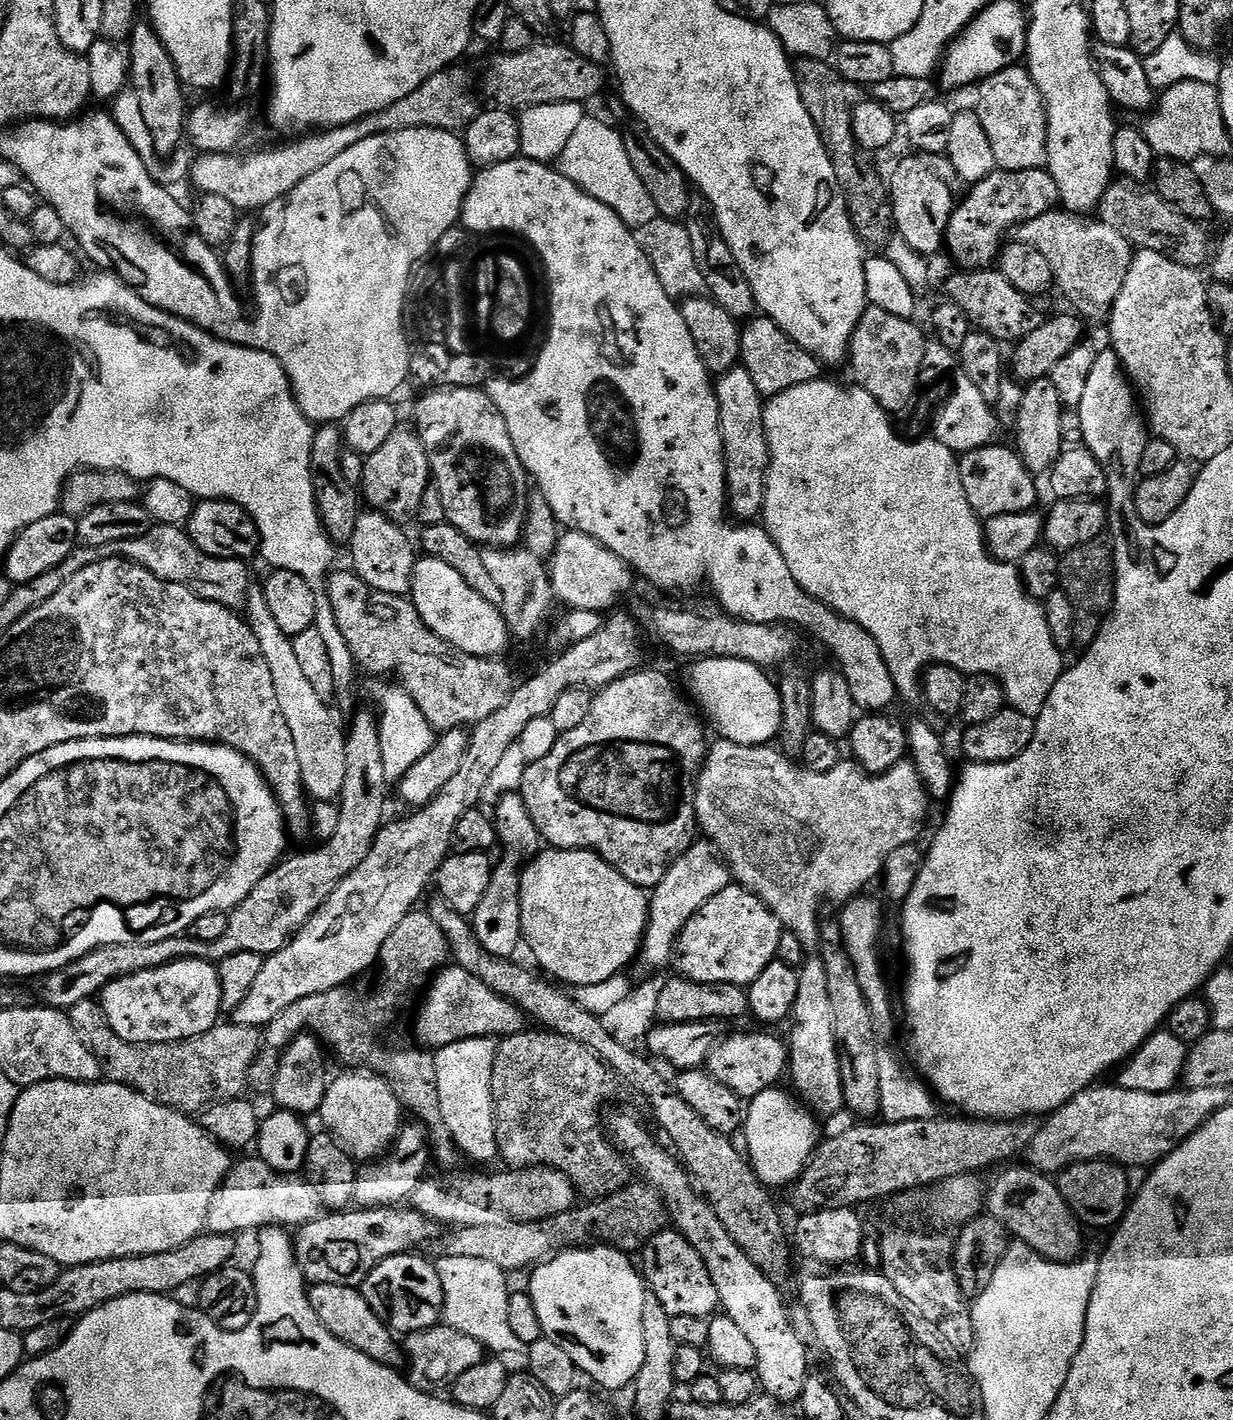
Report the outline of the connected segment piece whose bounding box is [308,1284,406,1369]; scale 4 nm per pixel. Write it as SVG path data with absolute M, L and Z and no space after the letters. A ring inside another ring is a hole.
M313 1284L308 1288L308 1301L310 1306L314 1306L314 1314L318 1314L318 1322L322 1322L322 1326L326 1326L326 1330L330 1330L330 1334L334 1334L334 1338L338 1338L346 1346L366 1354L371 1360L388 1365L389 1368L399 1369L405 1363L401 1341L384 1320L374 1314L370 1302L366 1302L359 1287Z

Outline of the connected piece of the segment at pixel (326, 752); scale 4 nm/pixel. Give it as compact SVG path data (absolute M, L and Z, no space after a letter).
M249 587L248 602L242 612L254 638L258 638L258 646L262 646L262 658L266 658L266 666L270 666L270 678L273 679L278 706L281 707L282 716L290 728L290 734L293 735L307 795L322 802L337 801L346 780L347 733L344 725L336 718L337 713L322 702L305 677L294 651L292 638L282 633L270 606L266 606L263 587Z

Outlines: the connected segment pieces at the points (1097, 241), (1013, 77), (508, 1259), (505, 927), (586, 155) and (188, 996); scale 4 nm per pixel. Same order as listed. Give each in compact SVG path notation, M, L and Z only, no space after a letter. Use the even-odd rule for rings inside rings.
M1053 210L1042 214L1033 220L1027 220L1019 225L1014 232L1015 243L1034 246L1034 250L1042 253L1042 258L1050 262L1050 270L1055 287L1064 291L1064 296L1073 304L1075 311L1089 321L1103 321L1112 311L1112 303L1118 298L1122 290L1122 282L1126 282L1126 274L1132 265L1134 246L1118 230L1106 226L1098 218L1089 218L1084 214L1077 214L1067 210Z
M1013 66L988 76L980 81L978 91L980 101L974 104L974 109L990 138L997 169L1017 172L1044 168L1048 162L1048 115L1042 94L1027 67Z
M629 1183L628 1187L621 1188L614 1194L581 1203L579 1206L570 1209L569 1212L554 1214L550 1218L542 1218L538 1222L502 1222L499 1226L453 1227L451 1230L445 1231L435 1241L435 1255L446 1258L479 1258L481 1262L490 1262L493 1266L498 1266L506 1274L513 1274L512 1272L520 1272L523 1268L531 1270L538 1264L545 1264L548 1260L554 1259L560 1252L567 1252L570 1248L588 1246L593 1242L616 1248L625 1254L639 1253L650 1238L654 1238L659 1232L665 1231L670 1224L670 1213L663 1195L647 1183L639 1183Z
M512 792L504 796L495 805L494 823L496 825L496 839L505 852L501 860L495 861L490 878L490 886L486 886L486 895L478 910L471 917L473 928L478 934L478 942L486 946L491 956L512 958L517 954L516 947L521 947L520 935L520 873L526 861L535 856L542 848L542 837L534 826L534 818L530 818L530 810L526 810L526 802L519 792Z
M585 118L570 137L566 150L562 150L558 161L558 171L574 186L578 186L590 198L598 198L622 222L635 230L646 225L658 216L654 206L654 198L650 198L650 190L642 186L642 178L638 178L638 170L630 162L628 144L604 120Z
M175 960L173 964L166 966L158 966L150 970L142 970L133 976L123 976L117 980L110 981L104 991L98 997L100 1008L106 1014L106 1022L110 1022L110 1026L114 1030L114 1034L118 1034L118 1038L122 1038L127 1044L178 1044L182 1040L193 1040L195 1036L201 1036L215 1028L221 1023L222 1013L220 1003L222 1002L222 986L218 982L218 974L216 973L216 964L207 960Z

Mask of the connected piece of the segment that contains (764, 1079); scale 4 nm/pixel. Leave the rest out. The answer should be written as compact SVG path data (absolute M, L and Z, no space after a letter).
M760 1030L764 1032L736 1032L733 1034L733 1036L725 1035L723 1039L717 1043L716 1049L711 1052L708 1056L708 1063L706 1065L706 1071L709 1072L714 1078L718 1078L718 1082L722 1082L722 1086L730 1086L730 1090L734 1090L734 1094L738 1094L741 1098L751 1098L753 1096L757 1096L758 1094L762 1094L766 1091L768 1088L775 1088L777 1085L779 1085L781 1082L780 1079L785 1079L786 1073L789 1071L790 1068L790 1061L788 1058L788 1050L789 1045L787 1043L784 1044L782 1041L779 1040L776 1036L771 1036L771 1031L768 1030Z

